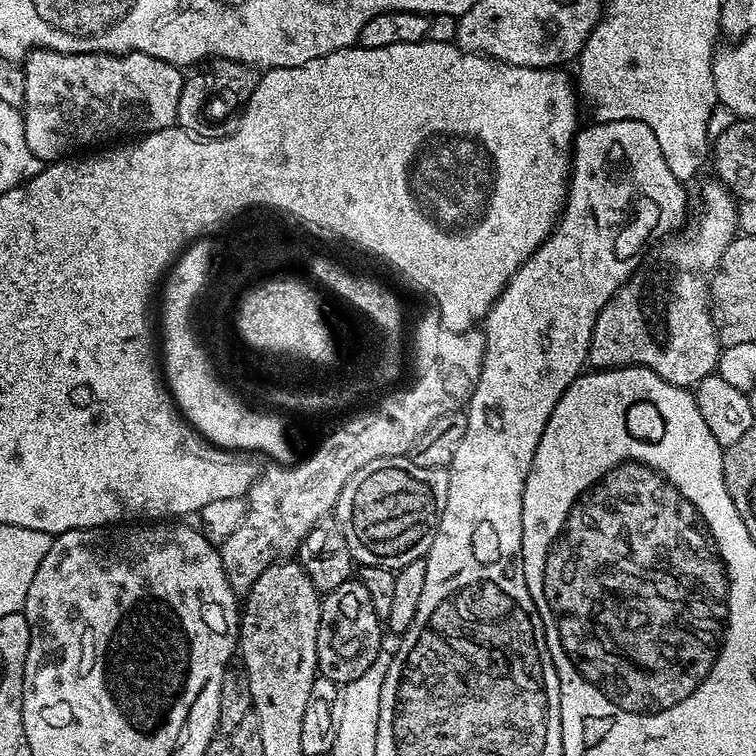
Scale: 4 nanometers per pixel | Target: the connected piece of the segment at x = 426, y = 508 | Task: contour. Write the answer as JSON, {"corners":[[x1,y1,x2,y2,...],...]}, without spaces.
{"corners":[[408,456,378,458,374,462,366,462,366,466,346,482,334,509,334,520,342,530,346,546,350,546,350,554,357,565,399,570,410,562,427,557,442,510,446,510,447,493,448,474,445,469,414,466]]}

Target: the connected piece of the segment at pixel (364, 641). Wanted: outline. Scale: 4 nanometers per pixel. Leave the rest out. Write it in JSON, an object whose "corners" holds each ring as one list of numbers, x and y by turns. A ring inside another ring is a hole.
{"corners":[[359,578,342,582,336,589,330,590,320,602,320,625,316,643,316,667,319,675,334,681,337,686,345,686,365,674,382,649,380,628,382,632,382,617,374,614,374,605,370,602,370,594,366,591,366,586,362,586]]}

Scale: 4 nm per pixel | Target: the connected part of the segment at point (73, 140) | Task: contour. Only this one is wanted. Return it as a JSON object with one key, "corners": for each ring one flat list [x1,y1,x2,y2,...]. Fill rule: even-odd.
{"corners":[[37,48,24,57,22,67,26,78,26,98,22,109,26,146,34,150,41,162,55,162,71,157,81,150,91,149,88,148,91,144,104,146,109,142,148,136,151,132,173,127,178,114,178,98,186,79,185,73,180,73,183,71,177,65,150,58,150,54,141,52,111,56,108,52,66,54,49,48]]}

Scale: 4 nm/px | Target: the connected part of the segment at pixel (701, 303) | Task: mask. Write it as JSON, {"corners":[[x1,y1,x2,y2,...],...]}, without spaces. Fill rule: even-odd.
{"corners":[[716,178,701,186,700,201,697,204,695,201,694,204,694,216,695,212,696,229,692,236,687,236,684,230,669,235,672,237,665,244,658,245,656,253,652,257,649,255,639,269,632,273,632,277,610,298,610,302,602,306,594,322,594,334,588,347,588,364,593,369,643,366,666,382,687,389,716,372,722,345,720,336,716,333,716,323,712,321,709,277,716,271,722,254,726,254,738,235,740,214,736,211,736,200,728,187]]}

